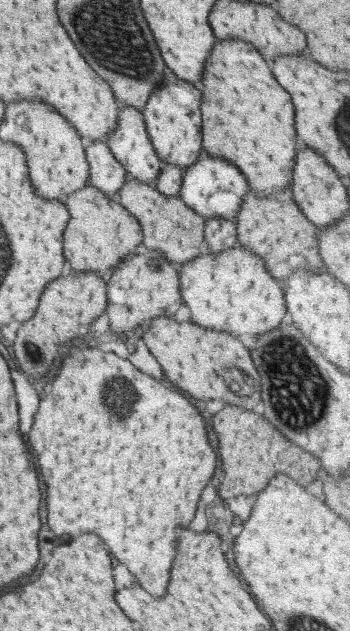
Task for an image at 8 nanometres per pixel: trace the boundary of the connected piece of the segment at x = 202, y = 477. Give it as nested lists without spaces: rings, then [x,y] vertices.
[[[72,346],[70,348],[68,358],[62,360],[60,374],[58,374],[60,378],[54,378],[54,382],[48,384],[48,392],[40,400],[40,408],[34,416],[34,426],[28,434],[28,438],[30,438],[28,442],[32,444],[32,450],[38,456],[40,474],[46,484],[46,508],[48,508],[50,530],[56,536],[80,536],[80,534],[88,532],[88,534],[96,534],[96,536],[104,538],[104,534],[106,534],[106,540],[110,540],[110,542],[104,542],[104,544],[110,546],[110,554],[114,550],[116,560],[126,564],[126,568],[134,574],[136,582],[148,594],[152,594],[154,598],[162,598],[162,594],[166,594],[166,586],[170,580],[170,568],[172,568],[172,560],[176,554],[176,540],[172,540],[172,538],[178,538],[176,536],[178,526],[188,526],[192,522],[200,494],[216,472],[218,456],[214,454],[212,446],[208,444],[208,436],[206,436],[206,428],[204,428],[204,420],[202,420],[200,412],[188,402],[188,398],[166,388],[156,378],[142,374],[128,360],[122,360],[112,352],[102,352],[96,348],[72,348]]]

